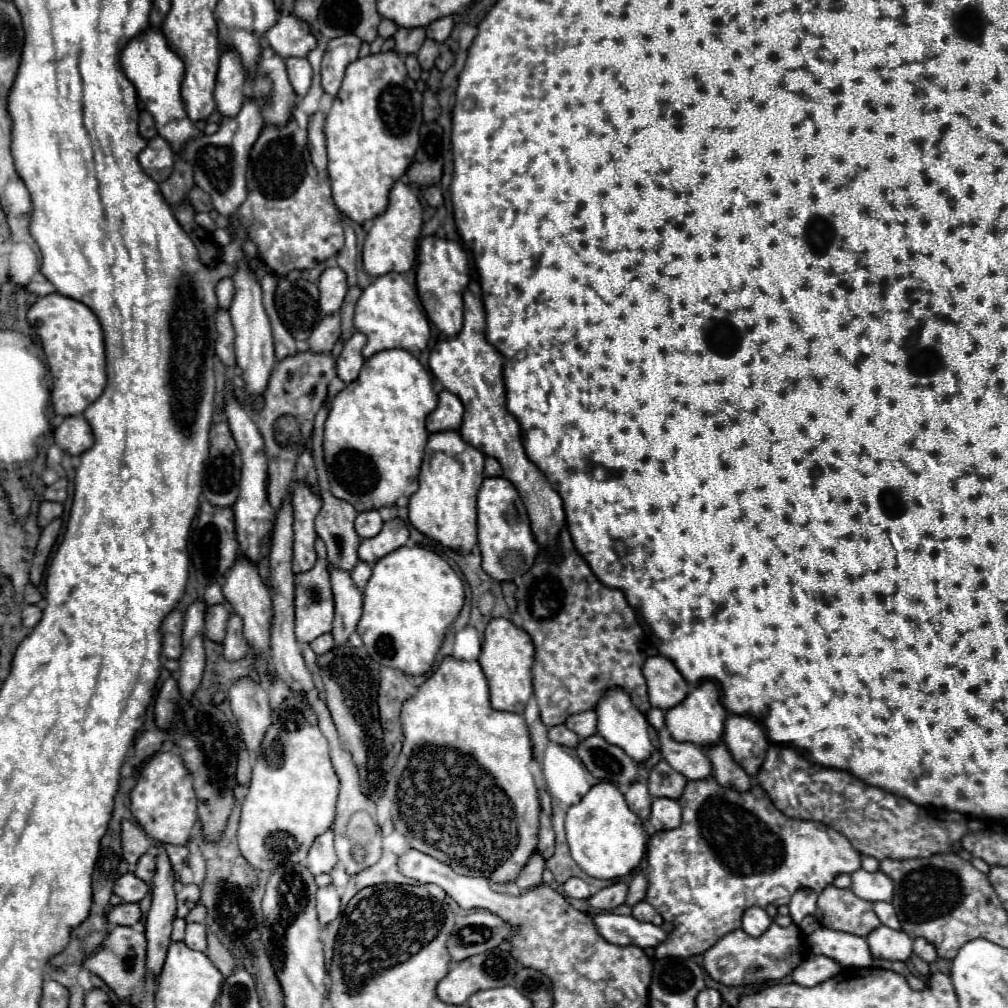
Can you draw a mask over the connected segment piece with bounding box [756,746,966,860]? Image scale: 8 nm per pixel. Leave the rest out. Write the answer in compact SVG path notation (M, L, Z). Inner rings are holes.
M770 746L756 782L768 792L782 814L822 822L836 832L842 832L860 854L874 856L876 860L926 858L936 852L948 852L952 850L952 844L958 844L966 834L964 814L916 806L906 798L864 784L844 770L814 766L794 748Z

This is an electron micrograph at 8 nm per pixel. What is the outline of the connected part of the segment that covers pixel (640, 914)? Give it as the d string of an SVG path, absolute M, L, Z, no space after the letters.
M638 902L634 908L632 908L632 916L640 922L650 922L650 924L656 924L656 926L662 926L662 916L648 904L648 902Z

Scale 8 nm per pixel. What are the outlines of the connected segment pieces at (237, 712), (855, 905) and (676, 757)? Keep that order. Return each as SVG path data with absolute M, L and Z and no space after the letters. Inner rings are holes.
M244 676L228 690L232 714L242 730L242 740L248 750L258 752L266 728L270 726L272 708L268 704L268 692L260 682Z
M826 886L818 896L816 918L826 928L856 936L868 936L880 926L880 920L872 910L872 902L856 898L850 888L836 886Z
M660 736L660 752L664 760L688 780L702 780L712 774L708 756L692 742L676 742L670 736Z

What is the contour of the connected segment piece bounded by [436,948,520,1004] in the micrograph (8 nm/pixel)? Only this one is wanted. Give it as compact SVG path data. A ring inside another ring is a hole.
M500 948L478 954L478 956L470 956L458 964L452 966L452 970L438 982L438 998L442 1002L448 1004L466 1004L468 998L478 992L478 990L488 990L488 988L500 988L500 986L508 986L514 982L514 972L518 972L520 964L514 960L514 956L510 952L504 952Z

